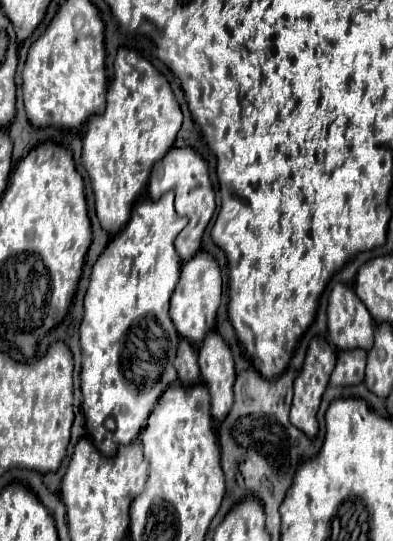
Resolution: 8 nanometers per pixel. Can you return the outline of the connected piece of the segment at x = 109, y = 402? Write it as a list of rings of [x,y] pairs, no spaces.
[[[174,193],[162,195],[158,201],[144,199],[136,203],[132,217],[122,233],[118,233],[100,255],[92,269],[90,285],[84,297],[84,319],[80,323],[82,345],[82,409],[86,417],[86,429],[92,443],[102,455],[114,455],[118,447],[130,445],[146,427],[146,419],[162,393],[178,383],[174,359],[180,343],[178,331],[168,315],[170,295],[178,283],[180,257],[174,251],[174,235],[182,231],[186,217],[176,213]]]

